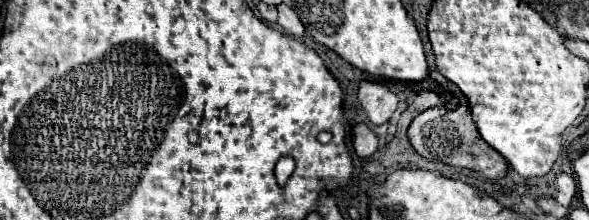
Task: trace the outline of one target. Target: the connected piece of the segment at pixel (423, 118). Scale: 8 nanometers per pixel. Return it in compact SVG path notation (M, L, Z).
M460 105L458 109L444 109L444 107L430 107L422 111L408 127L408 139L414 147L414 151L428 159L428 161L438 161L444 165L454 165L454 167L466 167L476 173L482 173L488 179L500 179L508 171L506 159L498 155L488 143L482 143L482 137L478 135L478 129L472 121L470 107Z

